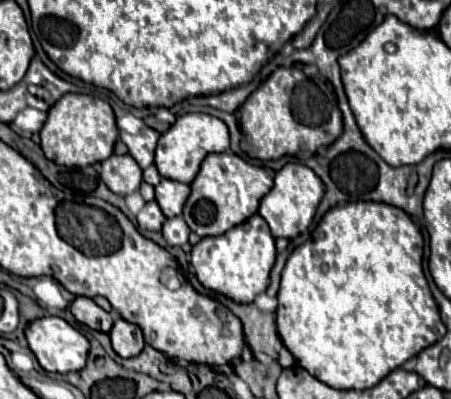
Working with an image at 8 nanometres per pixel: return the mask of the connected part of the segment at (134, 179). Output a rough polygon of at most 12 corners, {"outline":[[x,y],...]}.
{"outline":[[111,154],[101,180],[119,196],[139,190],[141,168],[129,156]]}

